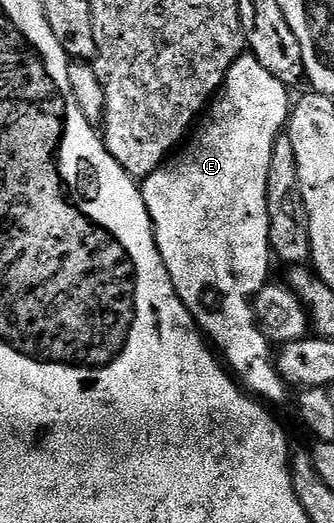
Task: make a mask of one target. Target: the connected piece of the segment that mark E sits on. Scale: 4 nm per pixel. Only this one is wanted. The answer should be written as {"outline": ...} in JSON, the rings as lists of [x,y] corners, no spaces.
{"outline":[[[238,56],[233,66],[229,66],[229,74],[223,80],[222,88],[215,93],[205,115],[198,121],[186,143],[164,160],[157,170],[153,170],[153,174],[141,180],[143,201],[149,210],[151,225],[155,228],[155,245],[159,247],[163,265],[169,270],[169,278],[181,302],[199,325],[199,331],[218,349],[221,356],[223,351],[222,359],[237,377],[238,383],[248,393],[264,401],[283,400],[289,393],[288,385],[284,384],[279,371],[275,369],[273,345],[255,321],[253,303],[255,295],[269,282],[270,276],[267,275],[273,265],[269,242],[267,179],[269,158],[273,158],[273,142],[277,142],[279,135],[288,127],[289,113],[293,107],[292,97],[287,97],[287,92],[288,85],[273,78],[273,74],[269,74],[269,70],[265,70],[255,56]]]}

